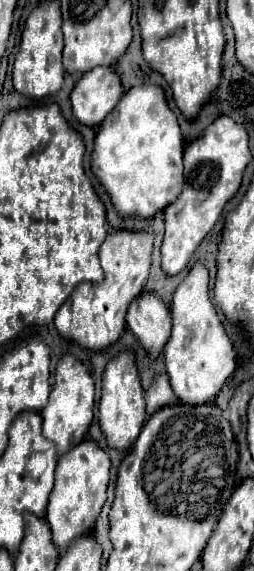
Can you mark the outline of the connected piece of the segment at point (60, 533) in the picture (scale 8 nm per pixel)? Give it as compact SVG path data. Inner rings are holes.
M84 440L78 446L74 446L68 454L58 458L56 480L46 510L46 522L52 532L52 542L60 550L60 554L68 550L72 540L80 538L82 534L90 534L94 530L94 524L106 502L108 482L110 482L110 458L94 440Z

